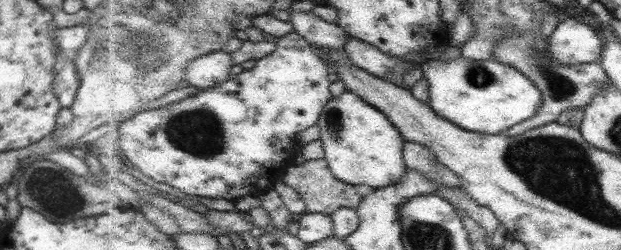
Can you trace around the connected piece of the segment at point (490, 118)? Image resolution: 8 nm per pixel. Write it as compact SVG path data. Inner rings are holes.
M464 55L446 61L432 59L423 62L423 69L430 83L431 107L440 117L470 131L500 135L536 117L544 102L543 92L528 75L495 57L480 61Z

